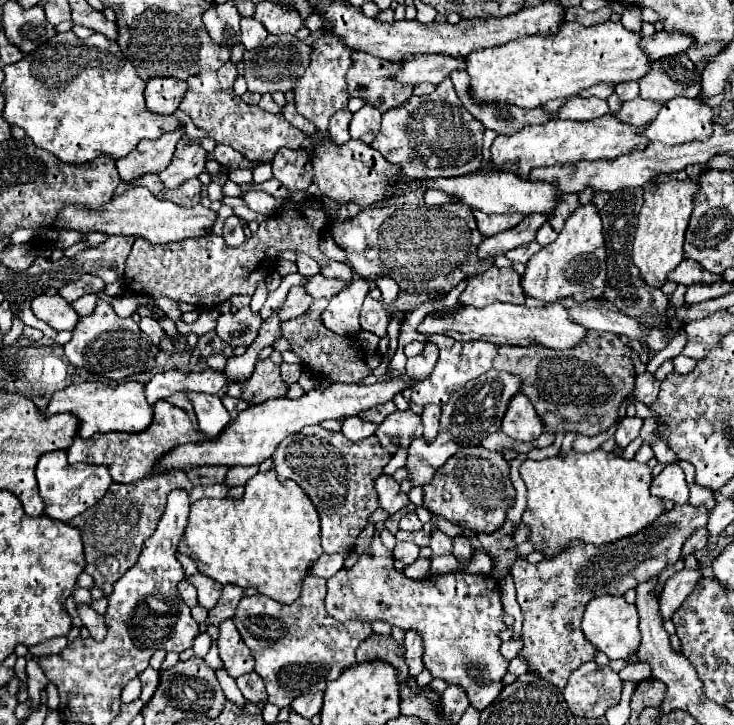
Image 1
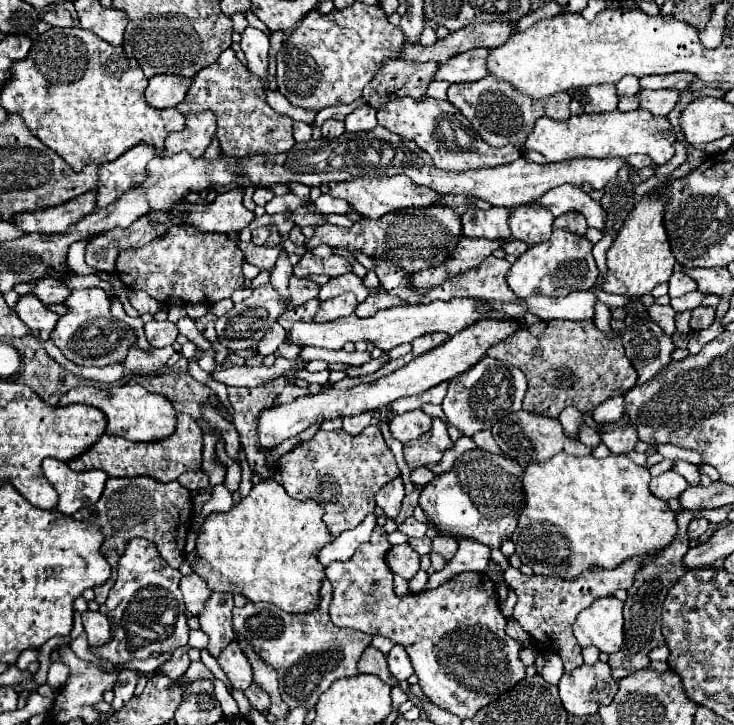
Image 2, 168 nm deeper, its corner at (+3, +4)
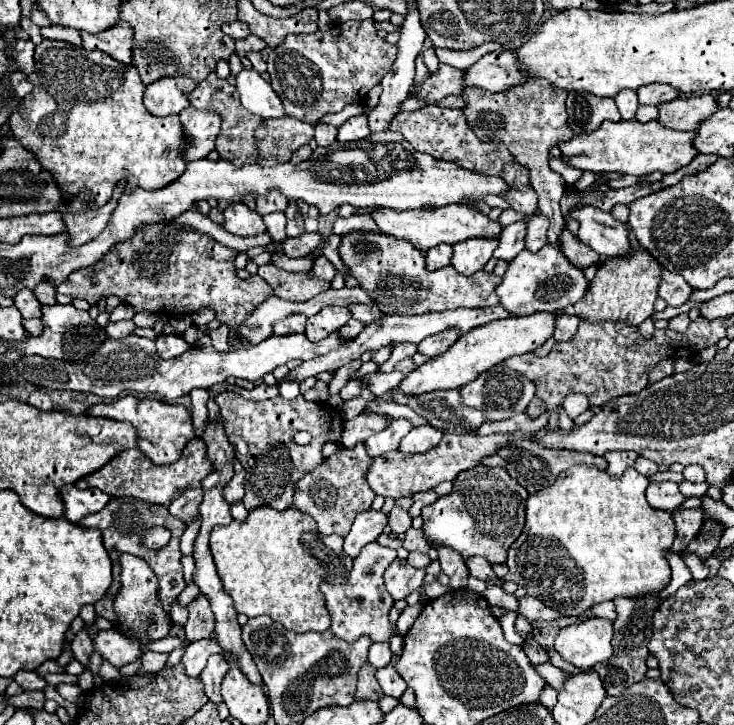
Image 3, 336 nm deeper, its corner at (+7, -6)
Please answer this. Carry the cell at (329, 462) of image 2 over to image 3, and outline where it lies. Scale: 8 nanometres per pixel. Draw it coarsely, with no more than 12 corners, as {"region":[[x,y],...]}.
{"region":[[365,443],[297,481],[293,505],[345,537],[375,499]]}

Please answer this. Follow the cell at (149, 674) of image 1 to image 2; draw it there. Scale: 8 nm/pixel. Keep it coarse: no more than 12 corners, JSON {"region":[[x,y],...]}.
{"region":[[189,645],[175,649],[159,667],[159,675],[183,677],[189,669]]}

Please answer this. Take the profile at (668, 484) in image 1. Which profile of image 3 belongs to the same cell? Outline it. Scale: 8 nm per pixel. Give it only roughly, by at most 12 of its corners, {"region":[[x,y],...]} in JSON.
{"region":[[651,483],[647,501],[673,511],[685,501],[677,483]]}

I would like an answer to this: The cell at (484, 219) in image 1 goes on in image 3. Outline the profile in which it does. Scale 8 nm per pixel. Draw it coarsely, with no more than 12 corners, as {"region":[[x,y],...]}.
{"region":[[499,239],[455,243],[451,265],[463,275],[483,269]]}

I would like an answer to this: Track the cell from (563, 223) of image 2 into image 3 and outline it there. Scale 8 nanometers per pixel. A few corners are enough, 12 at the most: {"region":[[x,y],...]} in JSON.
{"region":[[567,227],[559,245],[565,257],[581,269],[601,263],[591,247],[581,243]]}

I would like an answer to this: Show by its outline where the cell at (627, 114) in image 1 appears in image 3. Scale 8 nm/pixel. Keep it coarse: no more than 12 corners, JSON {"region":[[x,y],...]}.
{"region":[[711,93],[657,105],[663,127],[695,131],[717,111]]}

